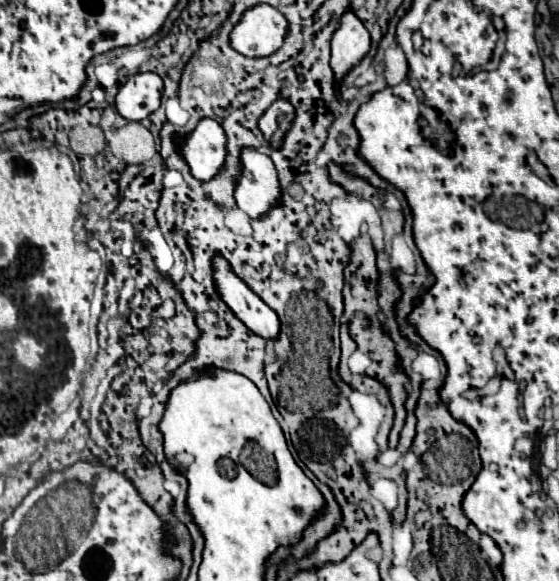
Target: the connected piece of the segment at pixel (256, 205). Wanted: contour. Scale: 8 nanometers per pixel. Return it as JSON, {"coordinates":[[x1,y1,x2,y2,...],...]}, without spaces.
{"coordinates":[[257,150,241,152,243,174,237,180,235,200,249,218,261,218,271,208,281,206,281,184,269,156]]}

